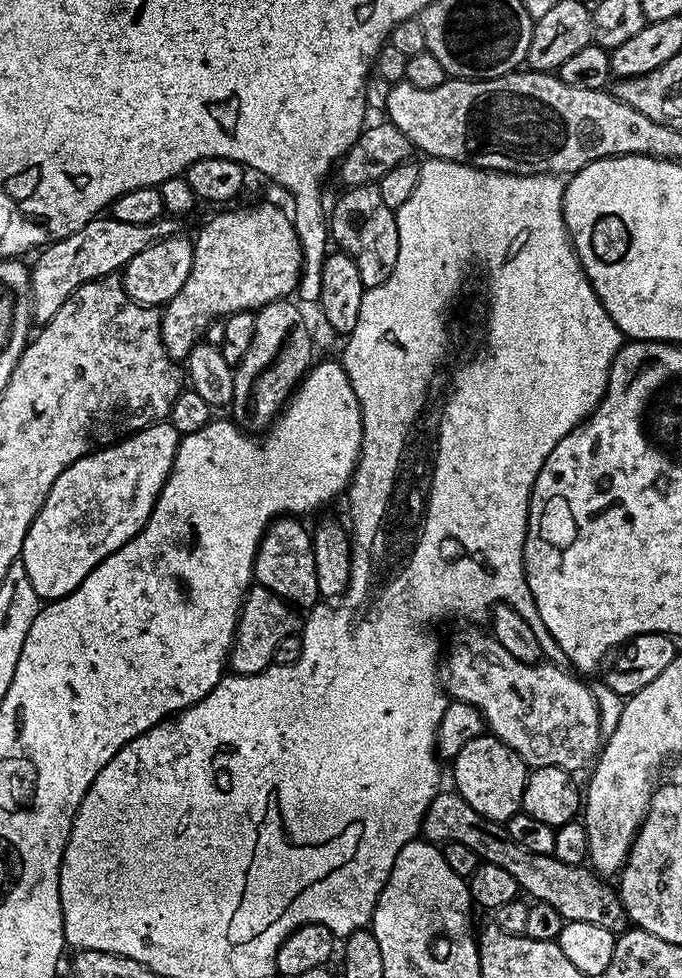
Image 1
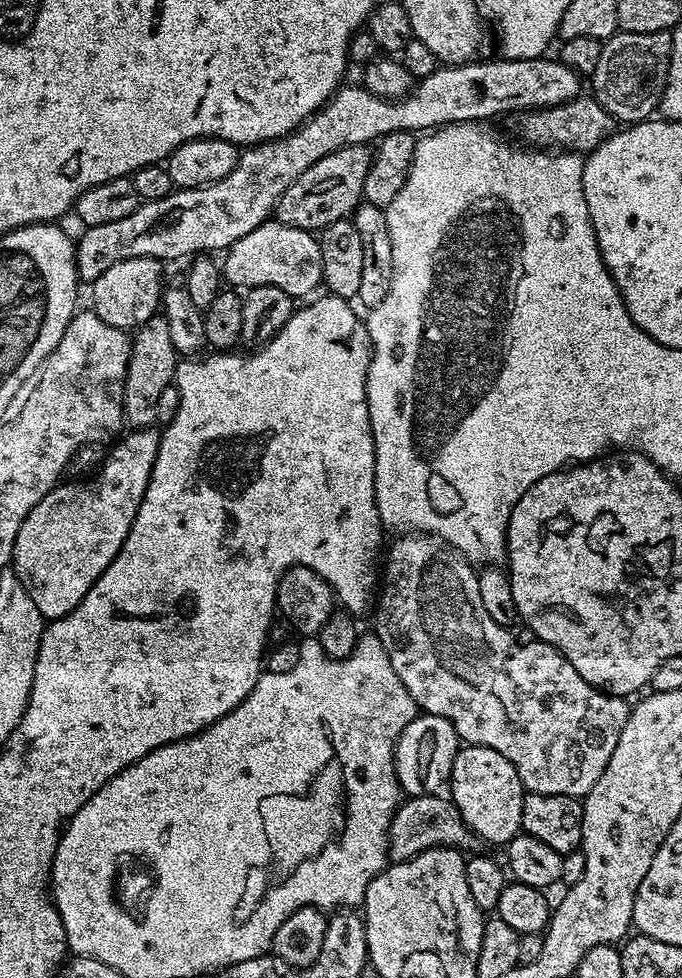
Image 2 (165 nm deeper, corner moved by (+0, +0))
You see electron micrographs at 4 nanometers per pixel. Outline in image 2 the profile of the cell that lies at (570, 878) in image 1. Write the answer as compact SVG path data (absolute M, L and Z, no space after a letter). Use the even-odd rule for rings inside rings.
M447 795L407 797L397 808L388 827L389 861L409 860L431 848L454 848L465 854L476 854L481 851L482 841L468 829L467 822Z

